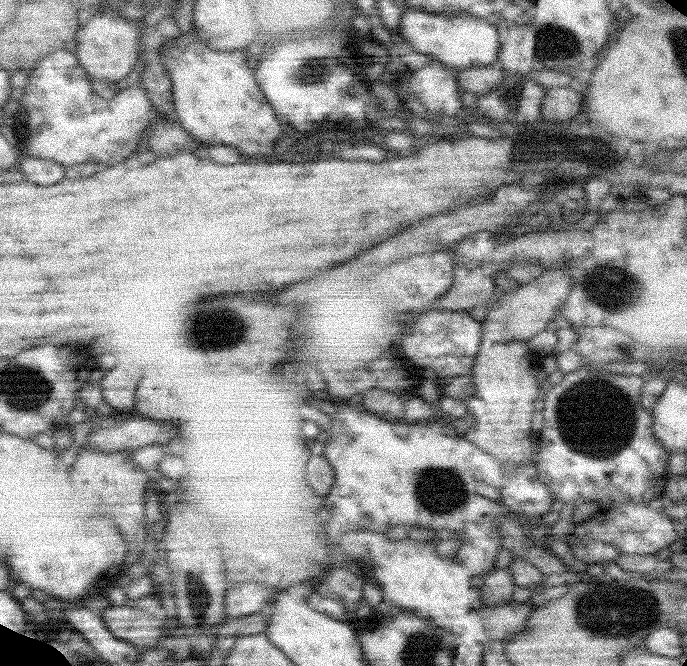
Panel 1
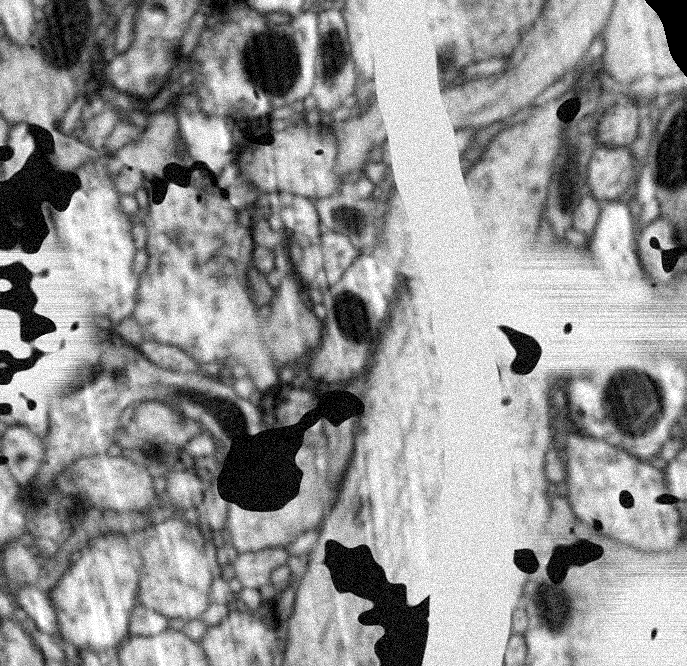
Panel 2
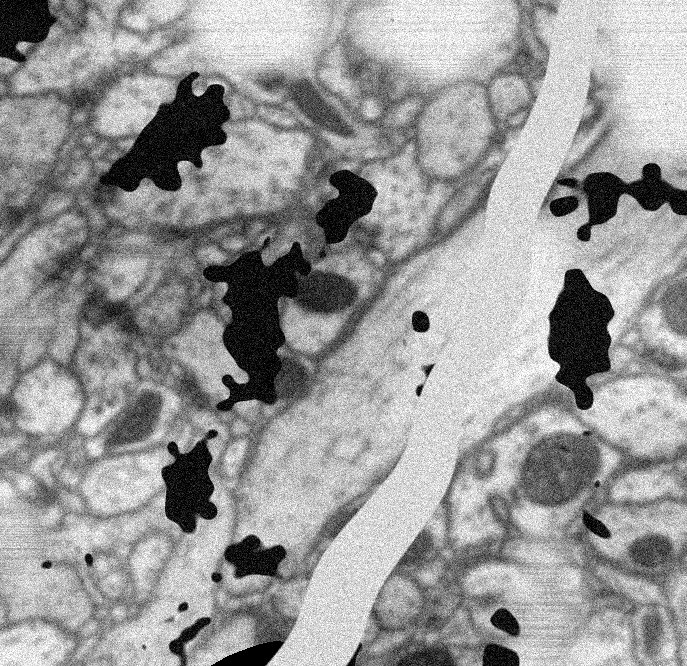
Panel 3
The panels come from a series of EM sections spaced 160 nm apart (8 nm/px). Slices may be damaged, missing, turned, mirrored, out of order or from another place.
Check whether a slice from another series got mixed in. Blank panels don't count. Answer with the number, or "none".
none

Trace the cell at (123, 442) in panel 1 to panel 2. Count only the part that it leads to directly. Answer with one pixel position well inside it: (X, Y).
(213, 512)

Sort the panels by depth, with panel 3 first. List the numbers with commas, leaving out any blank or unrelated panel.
3, 2, 1

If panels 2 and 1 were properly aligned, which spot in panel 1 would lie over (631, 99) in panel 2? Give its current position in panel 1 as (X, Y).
(580, 99)

